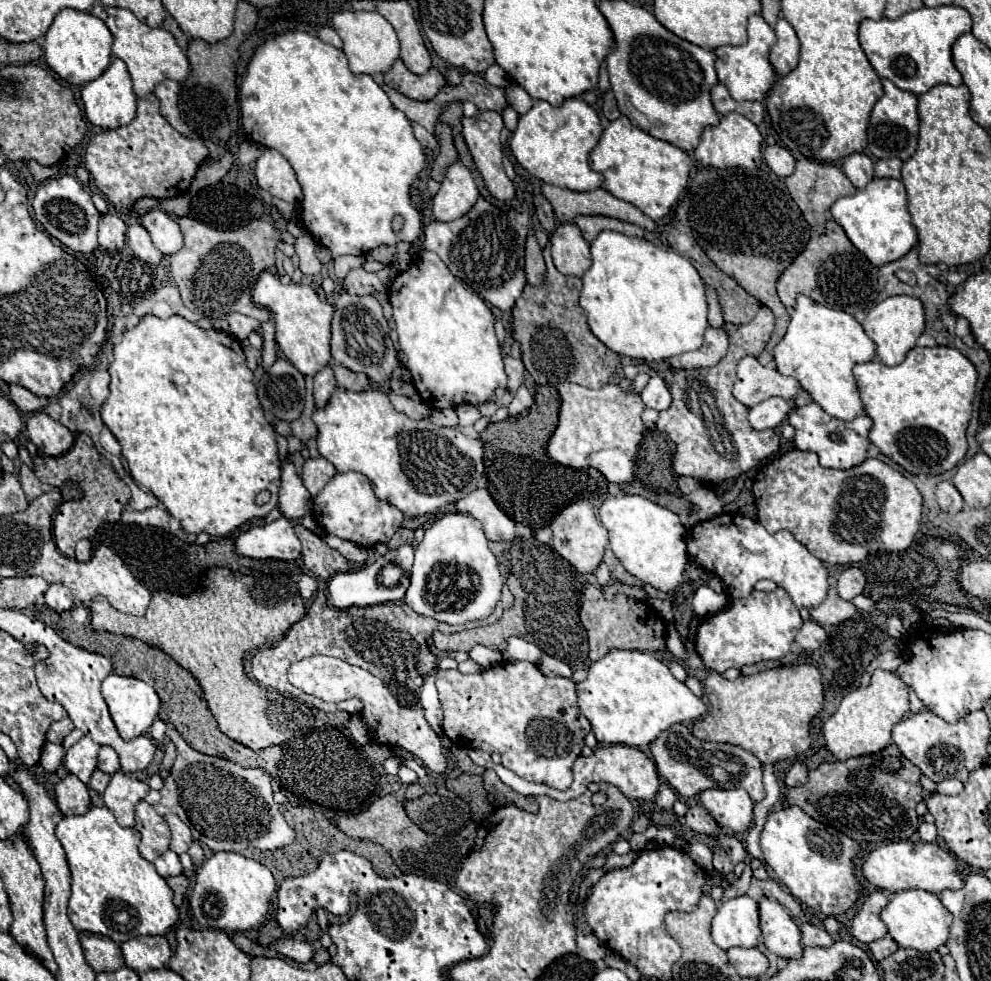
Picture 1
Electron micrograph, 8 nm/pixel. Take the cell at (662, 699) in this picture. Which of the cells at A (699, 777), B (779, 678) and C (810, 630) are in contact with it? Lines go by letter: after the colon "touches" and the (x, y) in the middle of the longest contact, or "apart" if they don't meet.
A: touches (665, 730)
B: touches (705, 712)
C: apart

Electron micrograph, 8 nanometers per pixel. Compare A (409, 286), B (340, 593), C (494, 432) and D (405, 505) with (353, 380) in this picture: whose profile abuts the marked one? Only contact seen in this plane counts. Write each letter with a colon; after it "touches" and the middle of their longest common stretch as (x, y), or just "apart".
A: apart
B: apart
C: apart
D: touches (353, 390)

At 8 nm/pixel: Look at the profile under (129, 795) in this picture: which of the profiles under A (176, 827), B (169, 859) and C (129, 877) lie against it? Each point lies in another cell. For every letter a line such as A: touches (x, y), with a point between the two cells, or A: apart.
A: apart
B: apart
C: touches (114, 817)

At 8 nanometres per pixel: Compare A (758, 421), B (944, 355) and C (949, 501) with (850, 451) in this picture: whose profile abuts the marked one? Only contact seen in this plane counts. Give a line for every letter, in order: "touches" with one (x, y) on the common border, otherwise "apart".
A: touches (788, 413)
B: touches (870, 427)
C: apart

